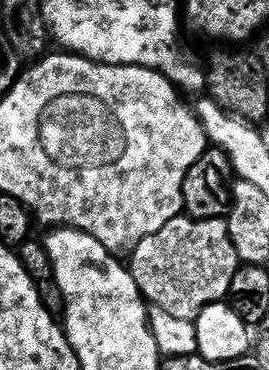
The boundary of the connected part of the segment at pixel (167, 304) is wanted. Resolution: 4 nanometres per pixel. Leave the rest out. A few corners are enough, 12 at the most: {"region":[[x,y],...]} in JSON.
{"region":[[183,215],[128,268],[149,304],[197,322],[241,263],[227,220]]}

